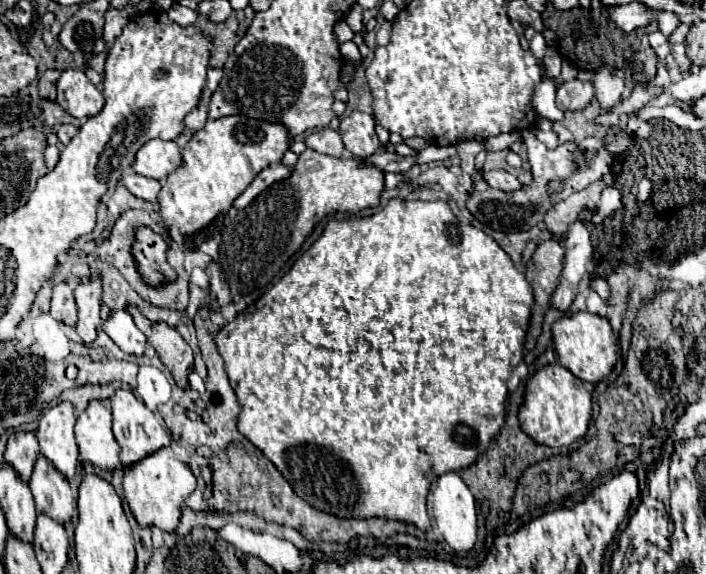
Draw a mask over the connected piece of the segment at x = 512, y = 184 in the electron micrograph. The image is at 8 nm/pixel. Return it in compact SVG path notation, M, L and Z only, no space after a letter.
M483 171L481 177L495 189L501 189L501 191L515 191L515 189L521 189L523 183L519 183L519 179L507 171Z

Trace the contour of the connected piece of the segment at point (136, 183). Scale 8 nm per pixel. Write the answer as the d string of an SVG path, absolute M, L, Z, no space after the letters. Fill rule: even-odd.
M131 173L131 175L123 175L121 177L121 183L139 199L145 199L145 201L157 201L157 193L161 191L161 183L155 181L155 179L149 179L149 177L143 177L143 175L137 175L137 173Z

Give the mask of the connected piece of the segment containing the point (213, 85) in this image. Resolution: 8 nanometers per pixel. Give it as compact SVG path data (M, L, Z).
M209 69L209 71L207 71L207 85L205 85L205 93L213 93L213 91L217 89L217 85L219 85L221 77L223 77L223 71L221 71L221 69Z

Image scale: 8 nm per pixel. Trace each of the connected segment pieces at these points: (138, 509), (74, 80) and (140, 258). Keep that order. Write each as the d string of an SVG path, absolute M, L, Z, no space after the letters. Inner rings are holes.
M163 447L157 453L141 459L131 469L125 471L123 477L123 491L125 499L141 527L159 527L161 531L175 531L181 519L181 505L185 499L195 491L195 475L191 473L189 465L177 461L173 457L171 447Z
M65 69L57 81L57 99L55 99L69 115L77 119L89 119L97 115L105 99L99 89L85 77L83 71Z
M137 227L133 235L133 261L141 279L151 287L161 287L165 283L177 281L177 273L167 263L167 241L163 235L155 233L151 227Z

